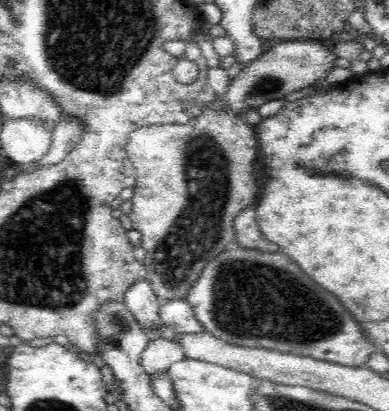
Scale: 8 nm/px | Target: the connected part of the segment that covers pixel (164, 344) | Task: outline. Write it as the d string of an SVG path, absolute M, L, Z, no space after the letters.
M163 338L149 342L141 352L141 363L145 373L153 380L155 374L168 372L171 364L185 359L185 351L179 344Z

